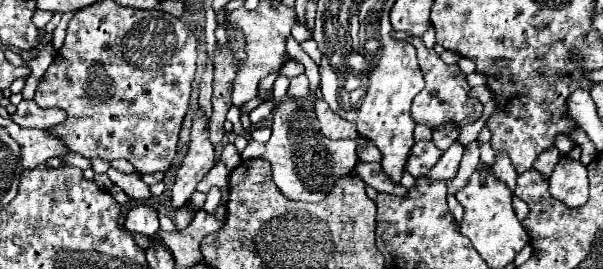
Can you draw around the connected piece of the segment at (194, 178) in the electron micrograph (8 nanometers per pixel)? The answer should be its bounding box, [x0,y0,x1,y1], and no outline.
[170,112,214,208]

